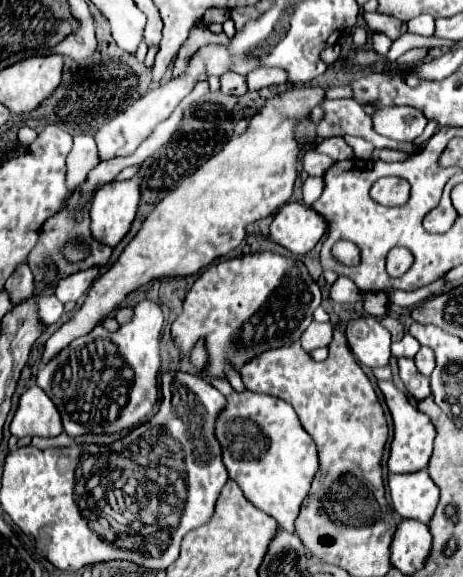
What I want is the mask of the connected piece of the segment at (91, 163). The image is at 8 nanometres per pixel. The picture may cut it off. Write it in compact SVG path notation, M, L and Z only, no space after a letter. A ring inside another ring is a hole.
M80 134L74 136L74 148L68 154L68 172L66 172L66 186L68 186L68 196L62 200L58 212L62 212L74 194L76 186L84 182L86 174L98 164L98 154L96 154L96 142L90 134Z

